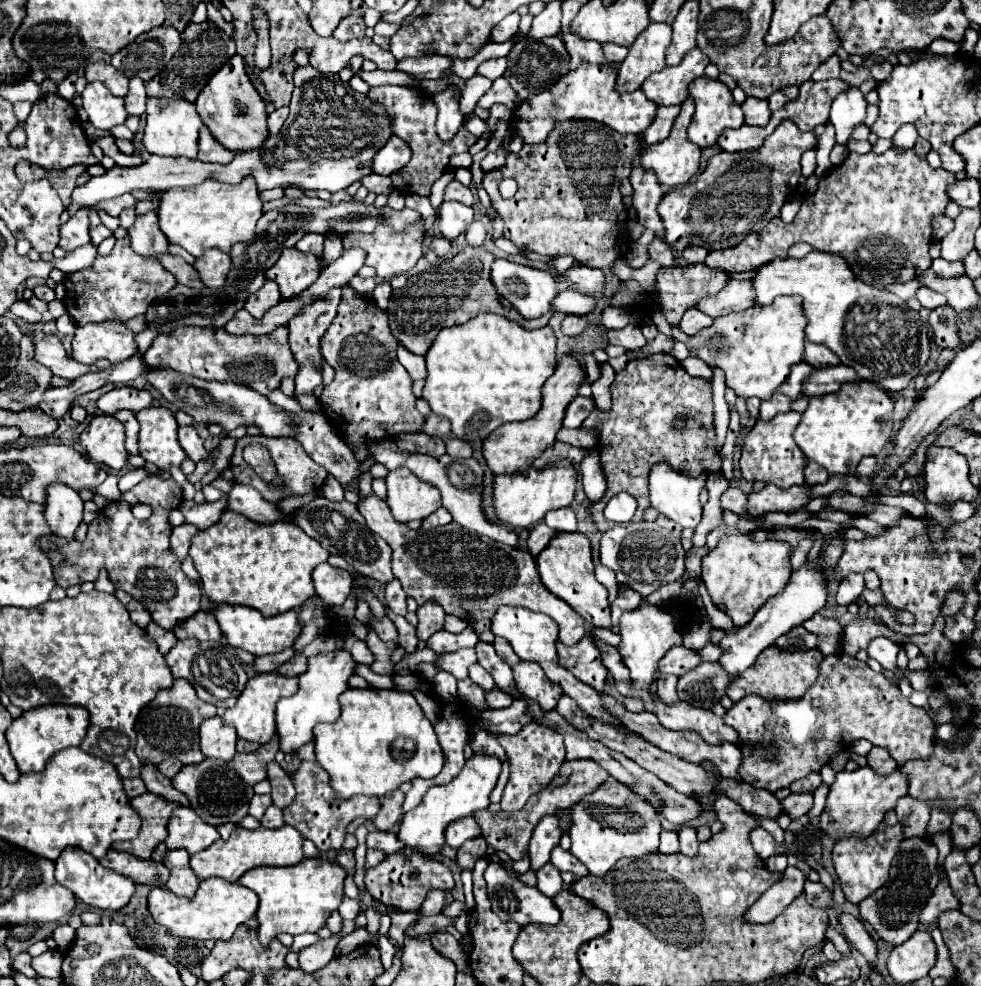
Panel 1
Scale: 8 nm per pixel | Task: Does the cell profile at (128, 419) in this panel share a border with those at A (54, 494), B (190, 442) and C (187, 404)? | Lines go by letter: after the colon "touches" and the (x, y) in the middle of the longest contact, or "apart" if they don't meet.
A: apart
B: apart
C: apart

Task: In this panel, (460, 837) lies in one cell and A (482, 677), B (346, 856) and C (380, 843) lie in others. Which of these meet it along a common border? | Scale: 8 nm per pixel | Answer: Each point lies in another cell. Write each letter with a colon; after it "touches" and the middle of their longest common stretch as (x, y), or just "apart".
A: apart
B: apart
C: apart

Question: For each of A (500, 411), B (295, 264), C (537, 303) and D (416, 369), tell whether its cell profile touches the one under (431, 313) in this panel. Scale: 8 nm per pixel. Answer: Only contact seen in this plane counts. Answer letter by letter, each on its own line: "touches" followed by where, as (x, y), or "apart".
A: touches (467, 321)
B: apart
C: touches (498, 293)
D: touches (410, 351)

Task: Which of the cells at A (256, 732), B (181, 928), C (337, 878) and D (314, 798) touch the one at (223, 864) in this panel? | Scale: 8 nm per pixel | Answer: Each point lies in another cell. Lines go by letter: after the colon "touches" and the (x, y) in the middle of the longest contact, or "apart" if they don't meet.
A: apart
B: touches (220, 877)
C: touches (269, 866)
D: touches (296, 830)

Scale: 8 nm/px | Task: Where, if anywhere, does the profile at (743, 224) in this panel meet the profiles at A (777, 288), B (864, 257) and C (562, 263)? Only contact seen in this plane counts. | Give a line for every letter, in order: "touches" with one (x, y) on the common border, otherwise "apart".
A: apart
B: touches (745, 237)
C: apart

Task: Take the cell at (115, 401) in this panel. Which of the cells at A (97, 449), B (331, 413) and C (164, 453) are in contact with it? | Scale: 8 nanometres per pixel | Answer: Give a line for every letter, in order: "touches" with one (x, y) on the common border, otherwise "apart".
A: touches (106, 413)
B: apart
C: touches (143, 408)

